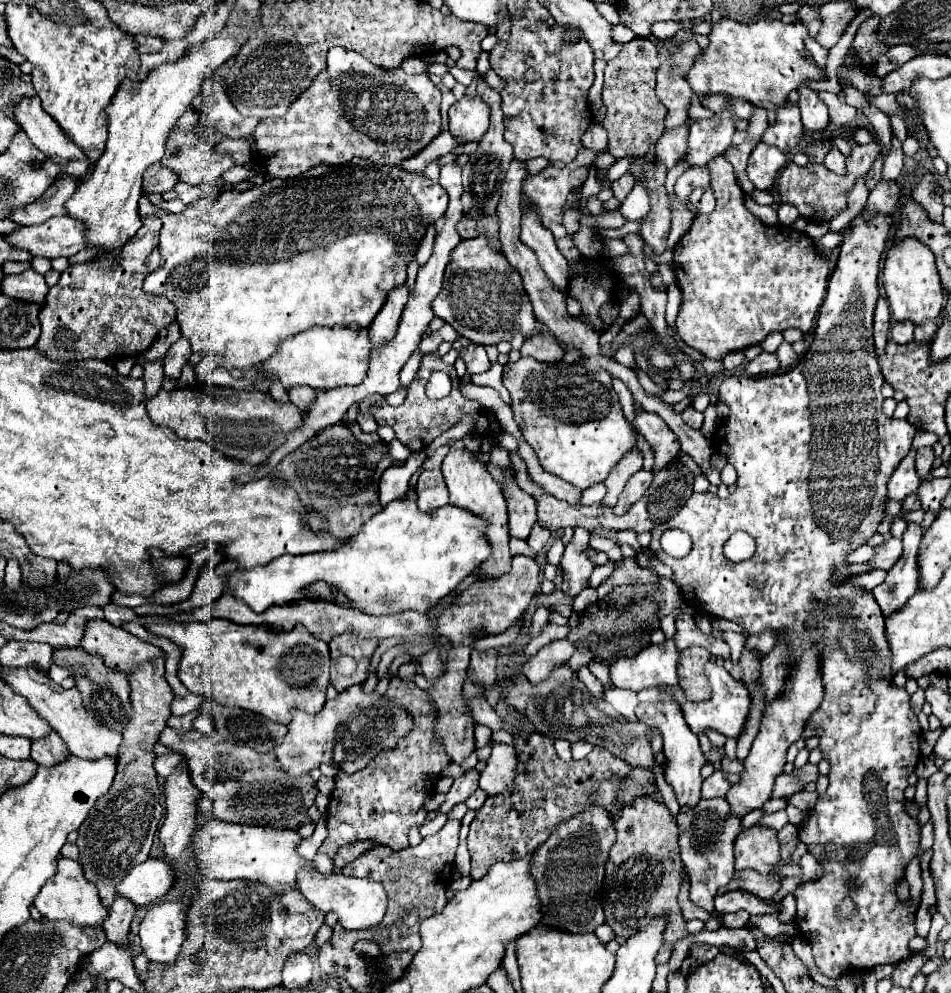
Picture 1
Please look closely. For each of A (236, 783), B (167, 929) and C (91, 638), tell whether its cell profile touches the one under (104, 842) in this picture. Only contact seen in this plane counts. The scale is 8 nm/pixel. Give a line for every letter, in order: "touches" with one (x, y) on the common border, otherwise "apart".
A: touches (161, 732)
B: apart
C: touches (144, 663)

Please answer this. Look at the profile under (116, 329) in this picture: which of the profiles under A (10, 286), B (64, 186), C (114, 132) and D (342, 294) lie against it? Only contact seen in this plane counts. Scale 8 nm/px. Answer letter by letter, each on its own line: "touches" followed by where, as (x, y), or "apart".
A: touches (45, 296)
B: apart
C: touches (127, 240)
D: touches (159, 295)

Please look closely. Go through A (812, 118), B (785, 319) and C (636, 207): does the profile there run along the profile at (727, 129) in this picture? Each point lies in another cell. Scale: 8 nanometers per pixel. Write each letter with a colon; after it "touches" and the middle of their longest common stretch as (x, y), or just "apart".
A: apart
B: touches (714, 157)
C: apart

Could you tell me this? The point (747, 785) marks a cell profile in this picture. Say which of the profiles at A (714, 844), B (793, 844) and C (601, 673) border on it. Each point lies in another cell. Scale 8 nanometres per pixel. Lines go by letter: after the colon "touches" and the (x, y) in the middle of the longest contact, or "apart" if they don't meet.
A: touches (730, 808)
B: apart
C: apart

